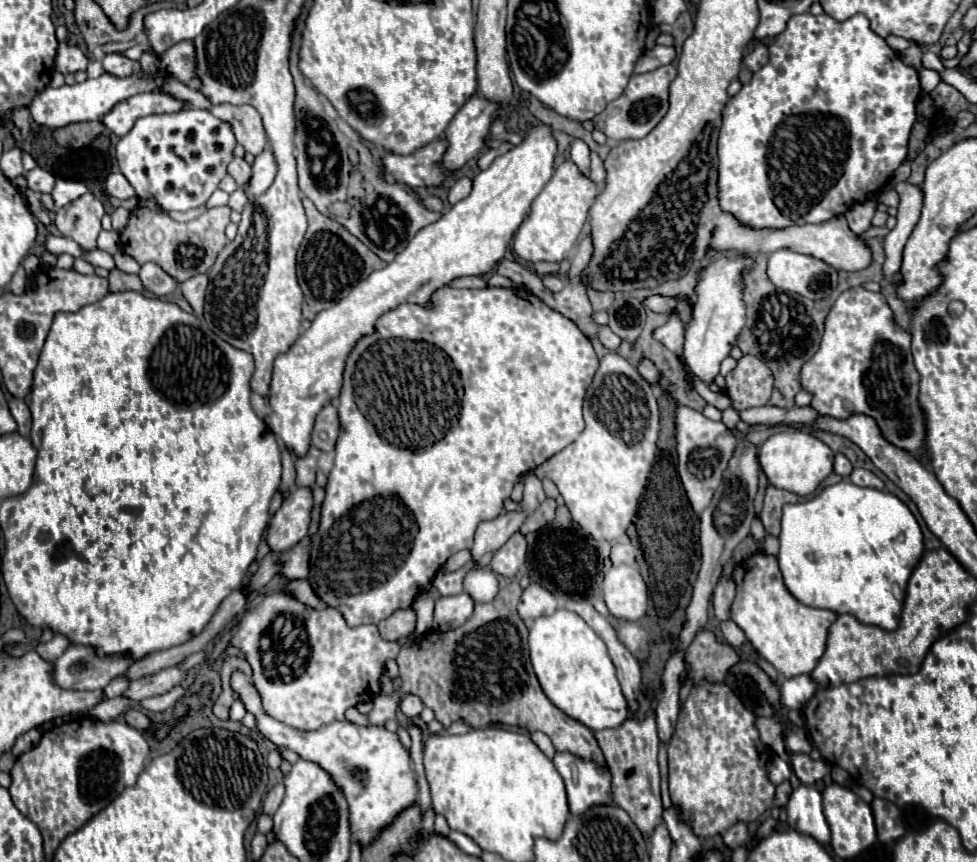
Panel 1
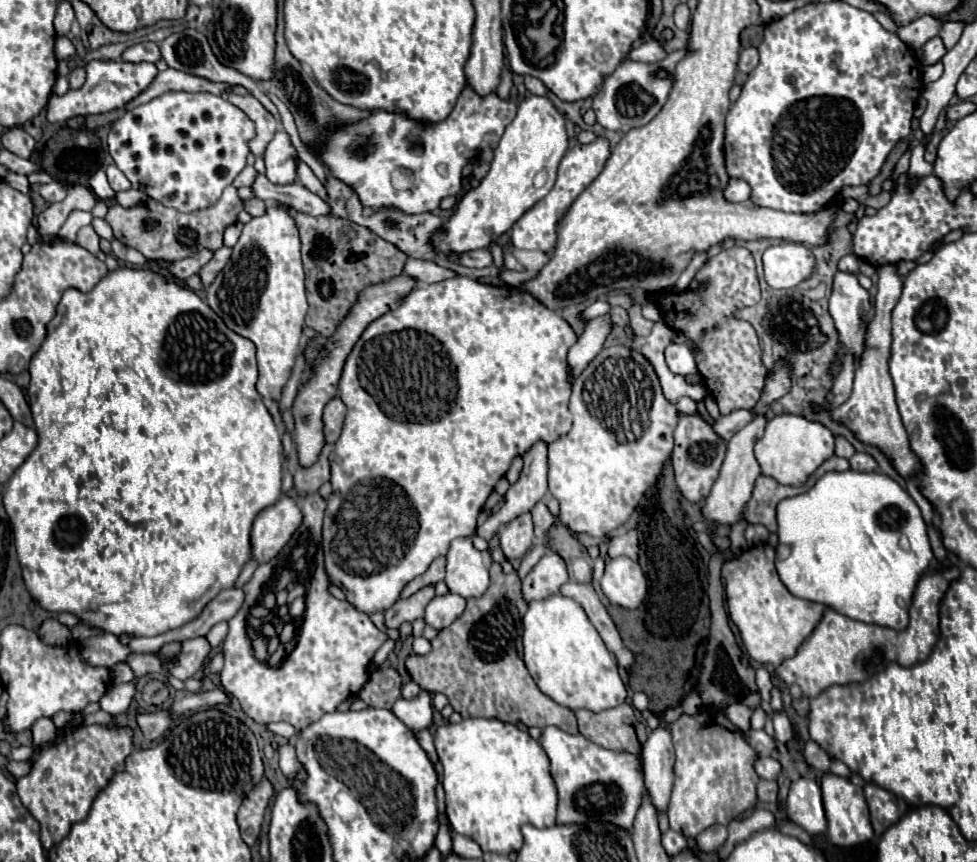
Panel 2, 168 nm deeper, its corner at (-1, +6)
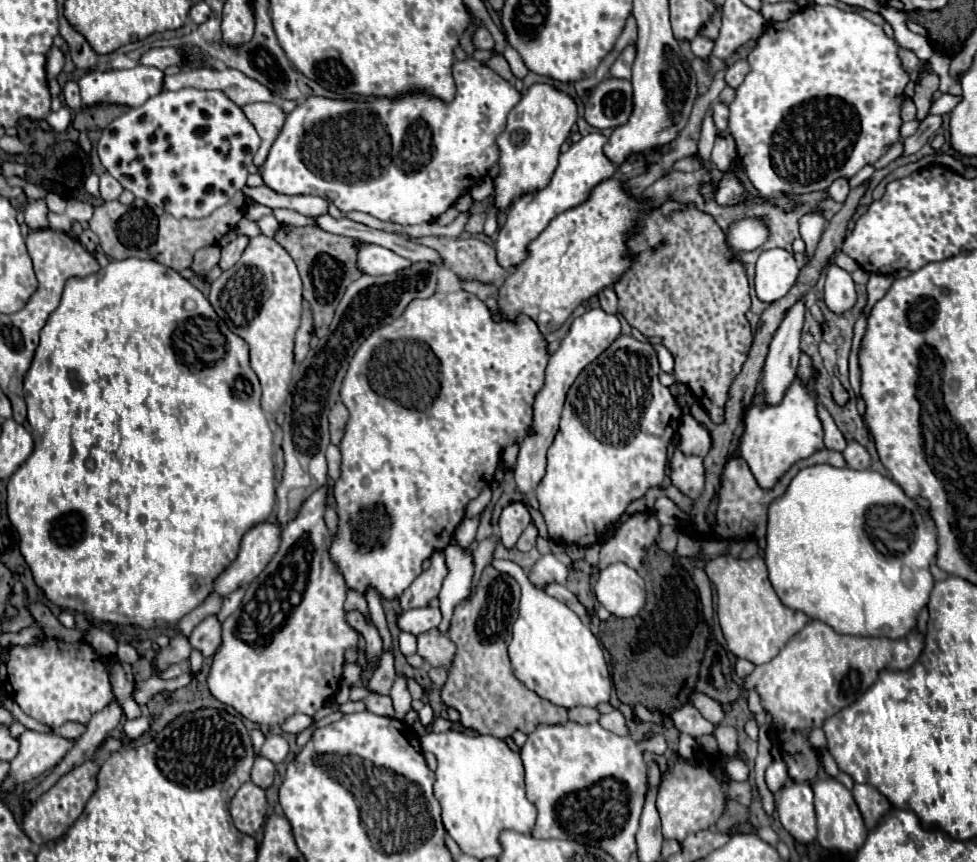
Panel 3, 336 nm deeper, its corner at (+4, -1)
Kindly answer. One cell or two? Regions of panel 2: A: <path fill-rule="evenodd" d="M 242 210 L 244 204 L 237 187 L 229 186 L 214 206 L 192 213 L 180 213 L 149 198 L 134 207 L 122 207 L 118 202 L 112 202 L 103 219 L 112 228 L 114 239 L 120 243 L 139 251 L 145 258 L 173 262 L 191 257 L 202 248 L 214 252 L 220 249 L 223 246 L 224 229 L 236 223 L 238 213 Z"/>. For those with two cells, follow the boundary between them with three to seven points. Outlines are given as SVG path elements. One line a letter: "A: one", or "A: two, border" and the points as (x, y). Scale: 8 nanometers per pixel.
A: one

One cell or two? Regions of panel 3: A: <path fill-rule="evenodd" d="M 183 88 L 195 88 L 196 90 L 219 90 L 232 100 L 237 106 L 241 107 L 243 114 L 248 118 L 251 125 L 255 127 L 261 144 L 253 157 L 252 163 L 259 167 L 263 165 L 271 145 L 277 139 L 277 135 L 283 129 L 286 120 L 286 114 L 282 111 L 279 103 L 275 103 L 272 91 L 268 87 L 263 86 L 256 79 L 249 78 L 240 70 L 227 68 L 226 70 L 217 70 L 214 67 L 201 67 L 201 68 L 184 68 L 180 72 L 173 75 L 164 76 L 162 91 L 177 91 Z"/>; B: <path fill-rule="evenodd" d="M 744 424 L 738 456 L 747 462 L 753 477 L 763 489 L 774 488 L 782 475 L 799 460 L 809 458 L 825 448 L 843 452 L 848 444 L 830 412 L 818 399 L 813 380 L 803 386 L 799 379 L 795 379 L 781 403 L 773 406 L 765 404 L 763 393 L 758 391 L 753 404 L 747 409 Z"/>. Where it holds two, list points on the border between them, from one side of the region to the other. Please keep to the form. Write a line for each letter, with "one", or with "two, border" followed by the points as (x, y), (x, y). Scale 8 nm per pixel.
A: two, border (274, 102), (257, 101), (247, 103), (241, 107)
B: two, border (817, 398), (815, 400), (815, 409), (822, 425), (823, 444), (825, 447)

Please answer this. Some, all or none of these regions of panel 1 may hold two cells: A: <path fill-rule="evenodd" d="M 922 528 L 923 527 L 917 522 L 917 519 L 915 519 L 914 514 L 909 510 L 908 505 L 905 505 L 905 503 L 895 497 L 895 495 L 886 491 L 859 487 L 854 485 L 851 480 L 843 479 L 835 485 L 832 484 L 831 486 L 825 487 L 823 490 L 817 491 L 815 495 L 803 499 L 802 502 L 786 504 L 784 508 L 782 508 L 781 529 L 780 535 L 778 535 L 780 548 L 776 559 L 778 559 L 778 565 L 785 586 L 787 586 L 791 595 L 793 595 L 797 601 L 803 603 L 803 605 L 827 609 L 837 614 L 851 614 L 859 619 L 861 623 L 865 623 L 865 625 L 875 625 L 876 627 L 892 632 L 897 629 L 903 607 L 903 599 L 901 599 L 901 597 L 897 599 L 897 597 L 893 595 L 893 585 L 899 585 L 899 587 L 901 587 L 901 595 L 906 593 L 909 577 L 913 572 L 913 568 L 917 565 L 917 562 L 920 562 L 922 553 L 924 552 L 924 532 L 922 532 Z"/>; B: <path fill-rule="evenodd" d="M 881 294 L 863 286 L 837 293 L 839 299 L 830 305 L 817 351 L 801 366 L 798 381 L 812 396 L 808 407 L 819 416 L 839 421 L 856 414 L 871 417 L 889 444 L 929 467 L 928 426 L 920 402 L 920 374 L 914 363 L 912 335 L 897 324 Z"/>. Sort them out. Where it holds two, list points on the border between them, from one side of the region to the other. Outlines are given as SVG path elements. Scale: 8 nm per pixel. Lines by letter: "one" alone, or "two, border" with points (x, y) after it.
A: one
B: one

